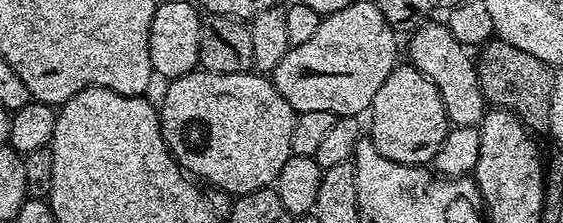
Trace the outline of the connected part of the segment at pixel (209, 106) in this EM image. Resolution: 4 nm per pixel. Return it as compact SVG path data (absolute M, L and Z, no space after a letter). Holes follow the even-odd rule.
M195 70L171 79L165 86L166 93L162 96L162 104L160 103L162 137L183 170L199 181L207 180L212 187L227 192L230 198L246 196L275 183L280 170L292 156L291 139L296 113L278 93L273 79L254 70L228 74ZM193 124L202 124L206 131L199 148L193 148L186 141L186 135Z

